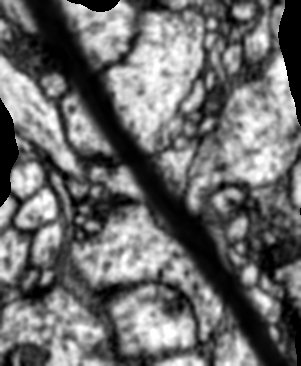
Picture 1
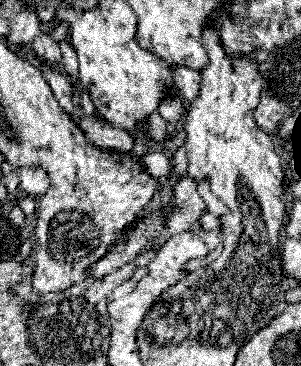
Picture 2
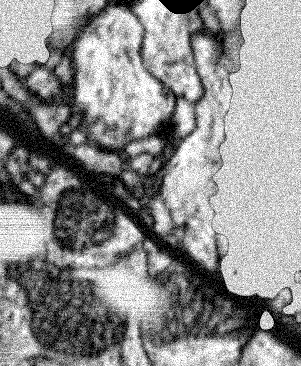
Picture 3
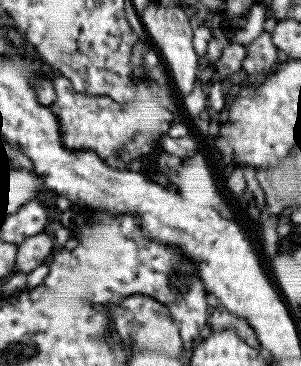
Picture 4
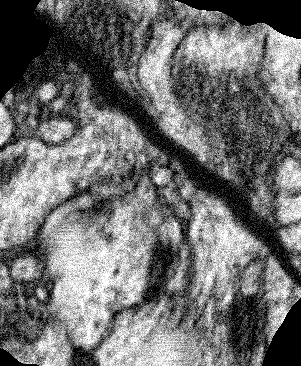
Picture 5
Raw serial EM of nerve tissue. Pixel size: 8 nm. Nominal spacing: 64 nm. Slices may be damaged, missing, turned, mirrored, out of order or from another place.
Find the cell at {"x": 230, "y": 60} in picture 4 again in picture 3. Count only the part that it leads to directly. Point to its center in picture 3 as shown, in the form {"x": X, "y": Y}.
{"x": 38, "y": 81}

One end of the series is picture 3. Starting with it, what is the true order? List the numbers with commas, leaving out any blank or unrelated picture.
3, 2, 5, 1, 4

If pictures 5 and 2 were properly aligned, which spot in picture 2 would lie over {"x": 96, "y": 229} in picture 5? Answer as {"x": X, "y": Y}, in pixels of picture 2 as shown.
{"x": 102, "y": 105}

